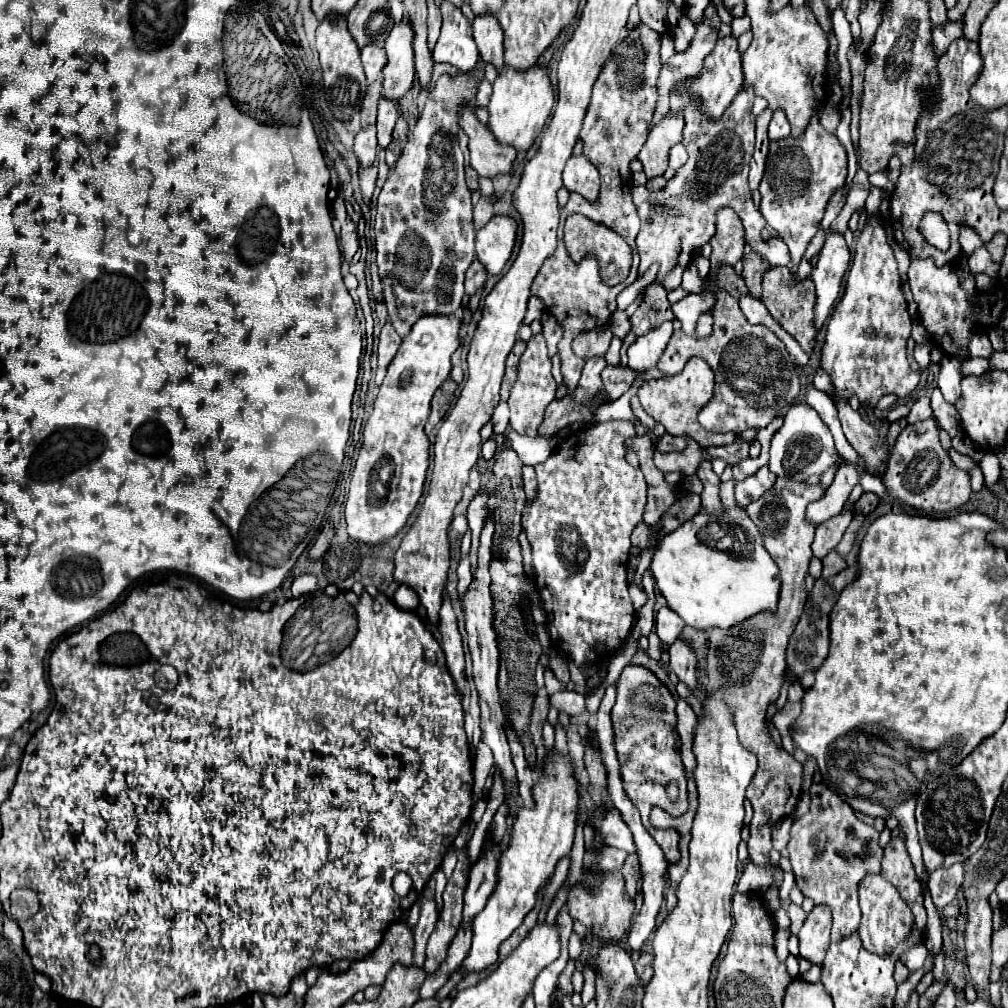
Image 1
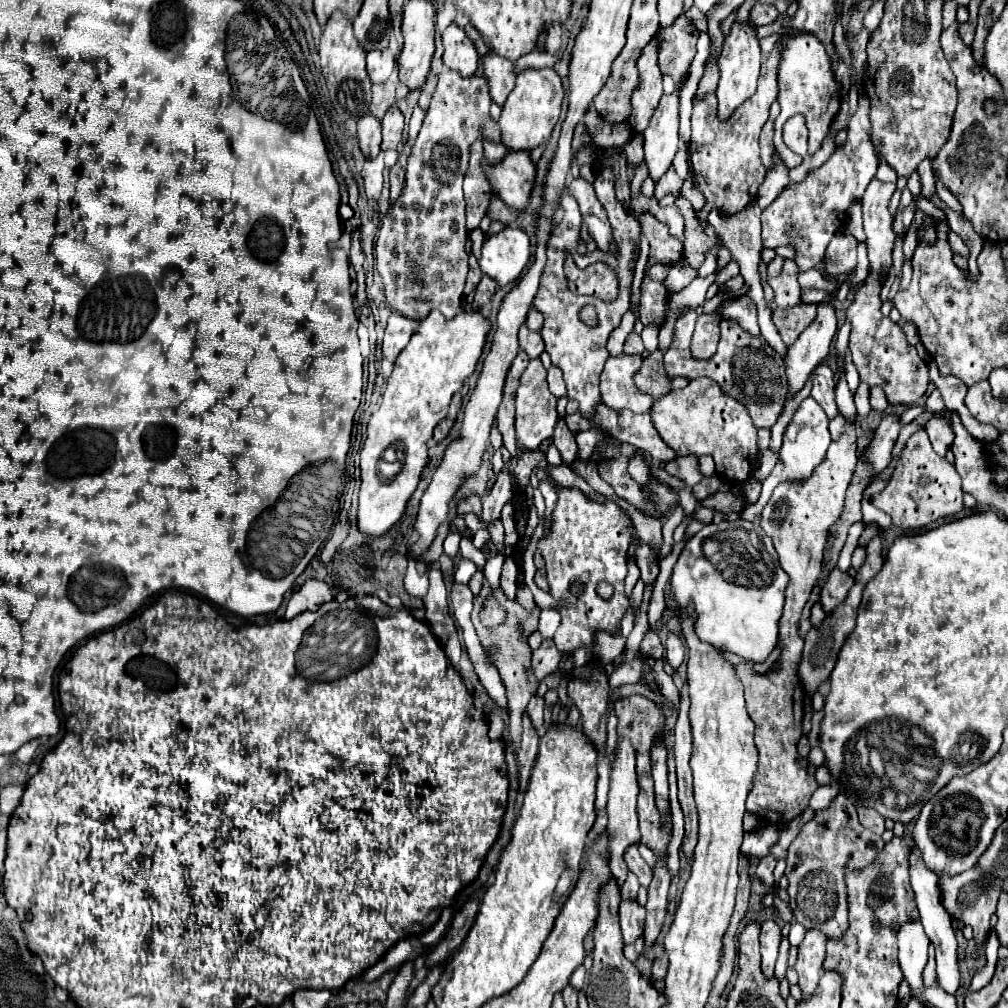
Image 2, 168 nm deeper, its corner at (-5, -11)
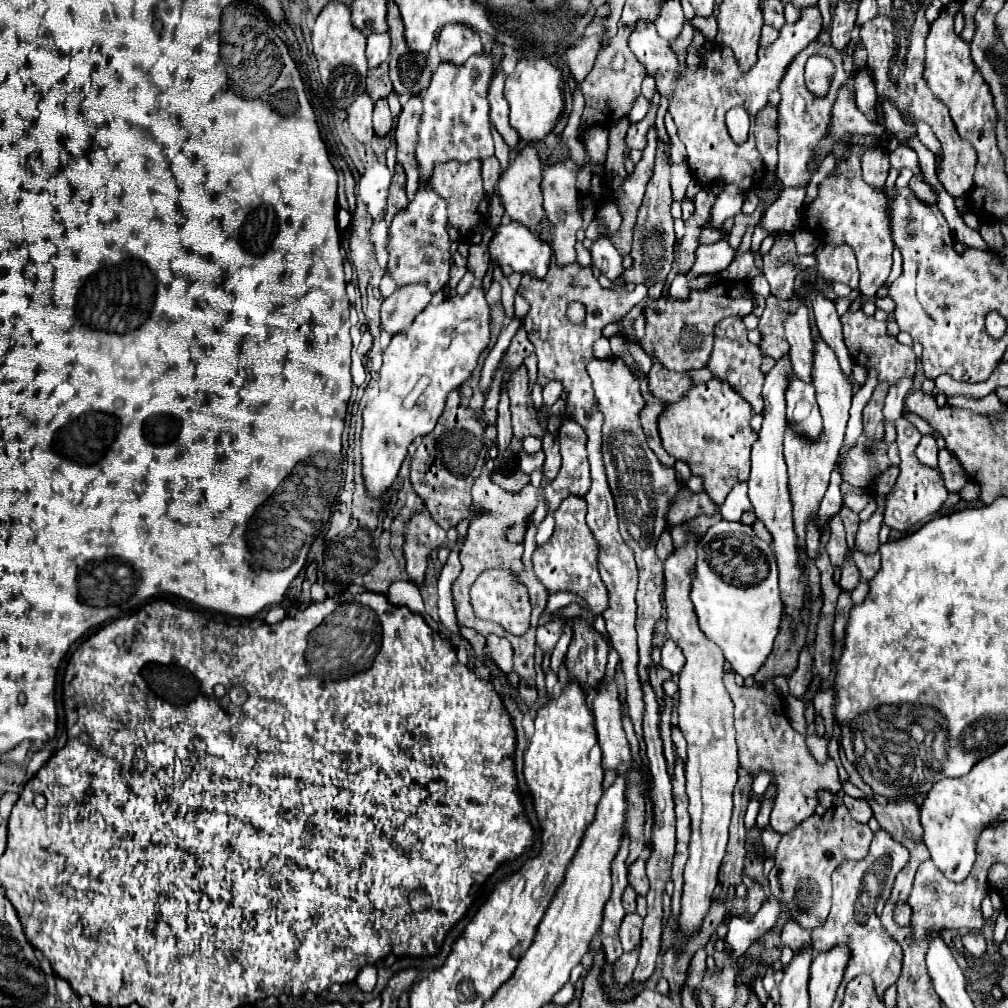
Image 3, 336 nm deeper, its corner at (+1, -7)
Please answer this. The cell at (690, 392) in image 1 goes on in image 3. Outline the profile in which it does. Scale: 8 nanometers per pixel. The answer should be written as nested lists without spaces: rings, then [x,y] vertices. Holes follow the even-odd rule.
[[[711,379],[703,385],[693,385],[689,393],[665,409],[659,419],[663,447],[669,455],[685,461],[693,475],[703,479],[703,489],[717,503],[723,505],[727,493],[735,483],[749,479],[749,455],[757,433],[751,427],[751,407],[721,379]]]

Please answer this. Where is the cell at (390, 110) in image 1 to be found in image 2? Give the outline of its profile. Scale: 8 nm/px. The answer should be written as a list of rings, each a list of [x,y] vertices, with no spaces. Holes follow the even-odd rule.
[[[397,105],[389,107],[389,111],[381,119],[381,125],[383,125],[383,145],[381,145],[383,151],[397,149],[403,135],[403,113],[399,111]]]

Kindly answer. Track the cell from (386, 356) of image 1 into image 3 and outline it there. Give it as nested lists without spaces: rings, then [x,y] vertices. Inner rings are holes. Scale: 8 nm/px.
[[[413,283],[405,287],[397,287],[393,295],[383,301],[381,307],[381,327],[395,335],[401,329],[409,327],[413,319],[431,303],[431,291],[425,283]]]

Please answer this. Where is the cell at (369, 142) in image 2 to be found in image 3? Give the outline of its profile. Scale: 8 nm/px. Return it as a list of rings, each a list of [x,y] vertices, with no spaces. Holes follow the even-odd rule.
[[[367,93],[359,95],[349,107],[347,107],[347,121],[349,121],[349,129],[351,133],[365,145],[371,143],[373,139],[373,127],[371,127],[371,115],[373,115],[373,101]]]

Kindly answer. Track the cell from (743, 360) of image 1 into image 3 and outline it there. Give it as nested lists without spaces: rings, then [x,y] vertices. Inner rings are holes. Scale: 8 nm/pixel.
[[[727,317],[727,319],[719,321],[715,327],[715,347],[713,347],[713,355],[707,363],[707,369],[711,369],[717,379],[727,381],[745,401],[749,401],[753,407],[753,413],[761,413],[763,411],[761,389],[763,389],[765,377],[763,377],[759,365],[761,365],[763,357],[765,355],[761,353],[761,349],[757,345],[749,343],[743,321],[739,317]]]

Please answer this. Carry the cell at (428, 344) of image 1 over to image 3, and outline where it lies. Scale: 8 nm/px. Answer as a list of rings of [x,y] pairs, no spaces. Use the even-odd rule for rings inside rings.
[[[471,287],[465,295],[449,295],[445,297],[439,305],[429,305],[425,311],[421,311],[417,315],[417,319],[413,319],[413,323],[401,331],[401,335],[393,335],[389,347],[383,351],[383,365],[381,365],[381,377],[379,377],[379,395],[369,401],[369,405],[365,407],[363,411],[363,433],[361,433],[361,455],[363,455],[363,477],[365,477],[365,487],[367,487],[367,493],[371,497],[379,497],[381,493],[385,493],[385,489],[397,479],[397,473],[399,473],[399,467],[407,455],[407,447],[411,445],[411,441],[415,437],[421,437],[421,435],[427,435],[429,431],[435,429],[435,423],[439,419],[439,415],[443,413],[443,407],[445,407],[445,399],[447,399],[447,393],[453,391],[453,389],[459,389],[463,381],[467,381],[471,377],[471,373],[475,371],[477,367],[477,361],[479,361],[479,355],[485,351],[485,347],[489,345],[489,305],[485,301],[485,291],[483,287]]]

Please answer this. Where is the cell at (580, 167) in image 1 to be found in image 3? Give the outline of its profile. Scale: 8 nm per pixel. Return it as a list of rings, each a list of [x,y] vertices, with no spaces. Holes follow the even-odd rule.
[[[601,237],[597,241],[593,241],[591,247],[591,257],[593,257],[593,265],[601,271],[601,275],[605,275],[609,281],[617,281],[623,275],[623,261],[619,251],[613,247],[613,243],[607,237]]]

